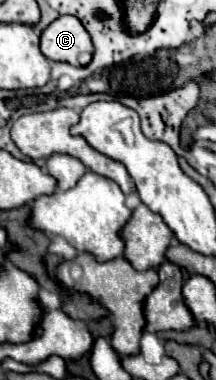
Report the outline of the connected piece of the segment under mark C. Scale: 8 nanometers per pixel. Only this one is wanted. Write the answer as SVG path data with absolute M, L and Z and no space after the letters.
M60 16L44 32L40 50L48 60L86 66L92 60L92 40L76 16Z

